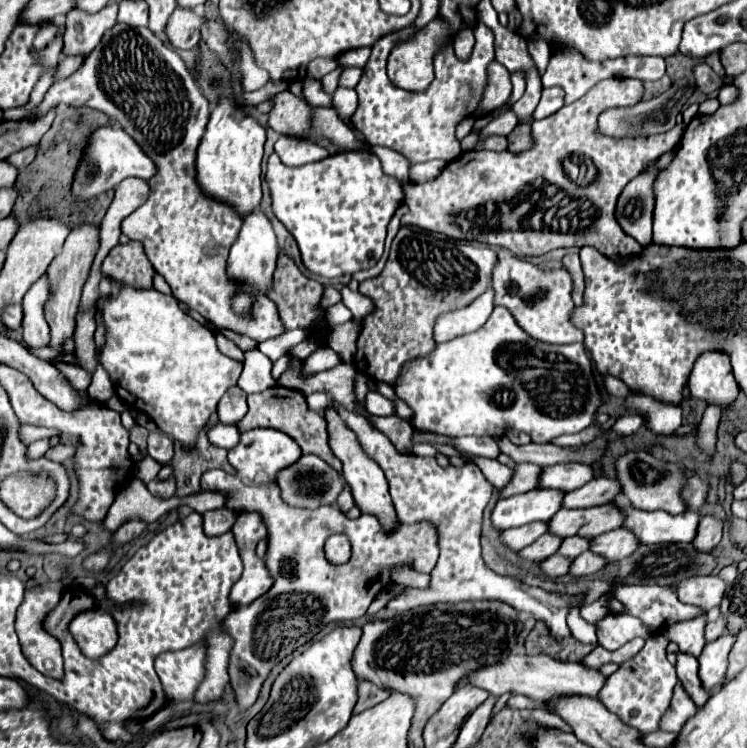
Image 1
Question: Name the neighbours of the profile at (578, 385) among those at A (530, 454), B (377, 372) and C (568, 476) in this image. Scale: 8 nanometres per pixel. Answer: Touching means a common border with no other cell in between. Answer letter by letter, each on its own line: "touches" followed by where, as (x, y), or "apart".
A: touches (540, 443)
B: touches (410, 360)
C: apart

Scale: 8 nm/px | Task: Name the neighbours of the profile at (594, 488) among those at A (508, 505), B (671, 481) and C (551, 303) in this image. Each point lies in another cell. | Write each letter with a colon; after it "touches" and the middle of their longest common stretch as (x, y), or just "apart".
A: touches (561, 499)
B: touches (619, 486)
C: apart

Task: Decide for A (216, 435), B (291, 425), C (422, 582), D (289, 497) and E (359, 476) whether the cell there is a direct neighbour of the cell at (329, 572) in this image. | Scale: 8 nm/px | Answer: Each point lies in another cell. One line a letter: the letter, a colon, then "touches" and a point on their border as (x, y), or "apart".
A: touches (236, 444)
B: touches (280, 431)
C: touches (409, 568)
D: touches (290, 504)
E: touches (380, 524)

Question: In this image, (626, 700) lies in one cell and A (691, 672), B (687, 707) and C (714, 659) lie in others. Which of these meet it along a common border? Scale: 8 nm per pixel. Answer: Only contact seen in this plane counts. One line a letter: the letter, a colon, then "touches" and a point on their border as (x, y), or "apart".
A: touches (676, 674)
B: touches (669, 705)
C: apart

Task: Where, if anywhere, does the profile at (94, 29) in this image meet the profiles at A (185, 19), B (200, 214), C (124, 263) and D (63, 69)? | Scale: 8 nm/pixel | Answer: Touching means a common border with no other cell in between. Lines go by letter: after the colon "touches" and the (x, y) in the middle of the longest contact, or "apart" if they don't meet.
A: apart
B: touches (101, 38)
C: apart
D: touches (72, 56)

